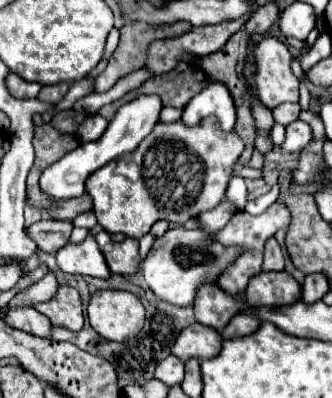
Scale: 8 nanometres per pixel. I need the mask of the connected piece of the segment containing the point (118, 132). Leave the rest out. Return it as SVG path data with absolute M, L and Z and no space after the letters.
M141 95L129 103L125 103L117 115L113 117L113 121L109 123L107 131L91 143L81 143L77 149L69 151L65 157L61 157L59 161L55 161L53 165L49 165L41 179L39 179L39 187L41 191L51 197L53 201L67 201L73 197L81 197L85 193L85 179L97 171L99 167L103 167L105 163L109 163L111 159L117 159L125 153L133 153L139 143L151 133L151 129L155 127L157 119L159 119L159 111L161 111L161 99L157 95Z

